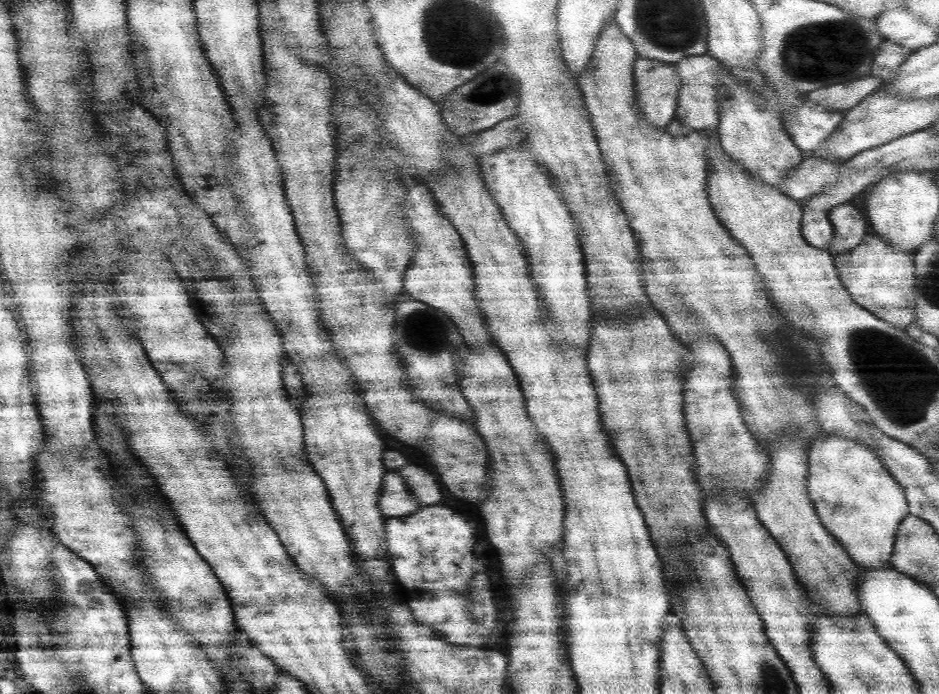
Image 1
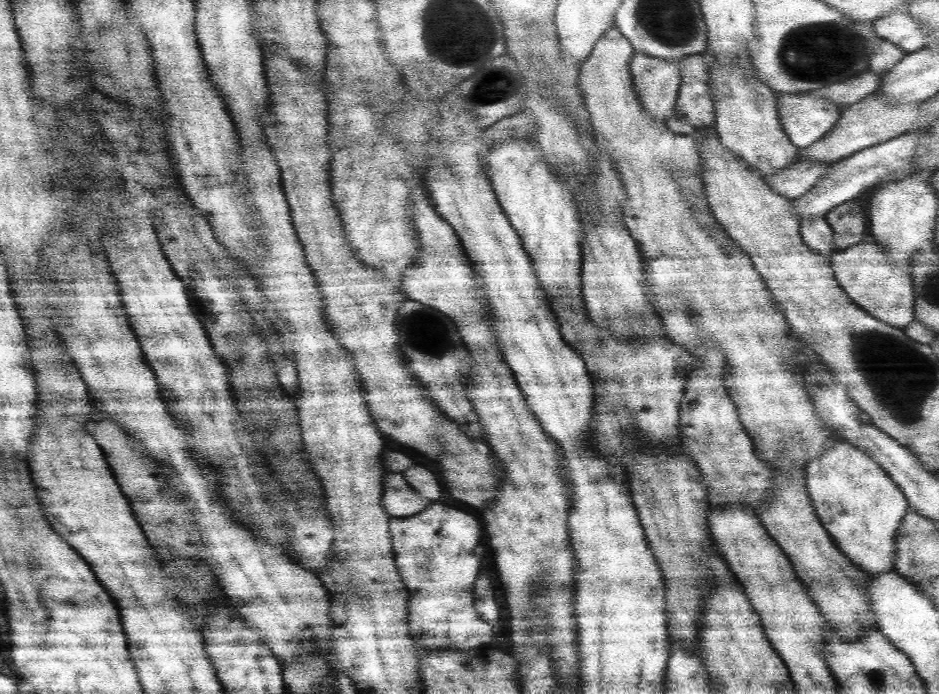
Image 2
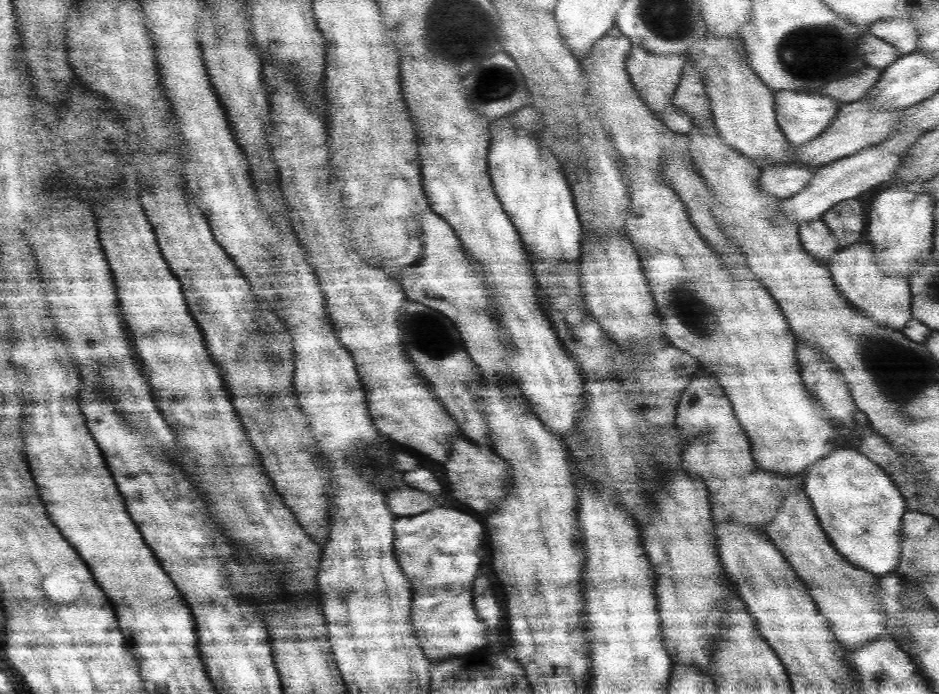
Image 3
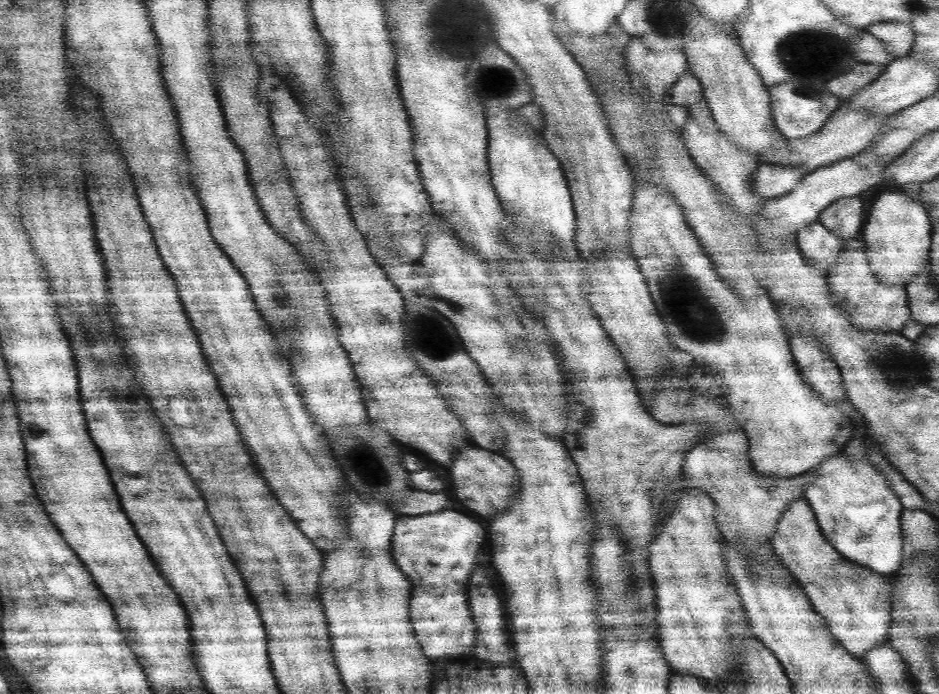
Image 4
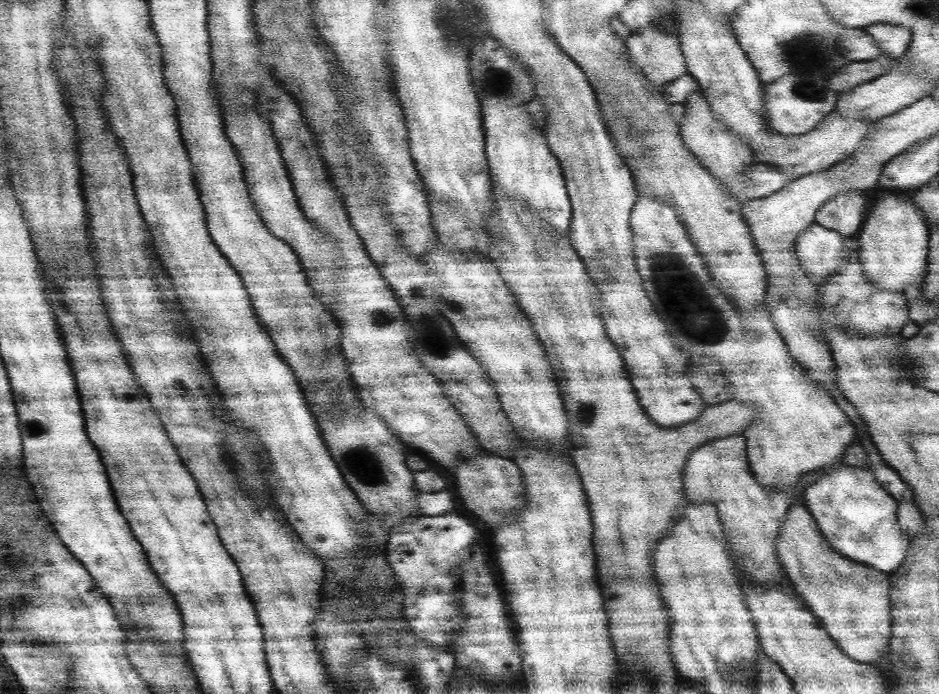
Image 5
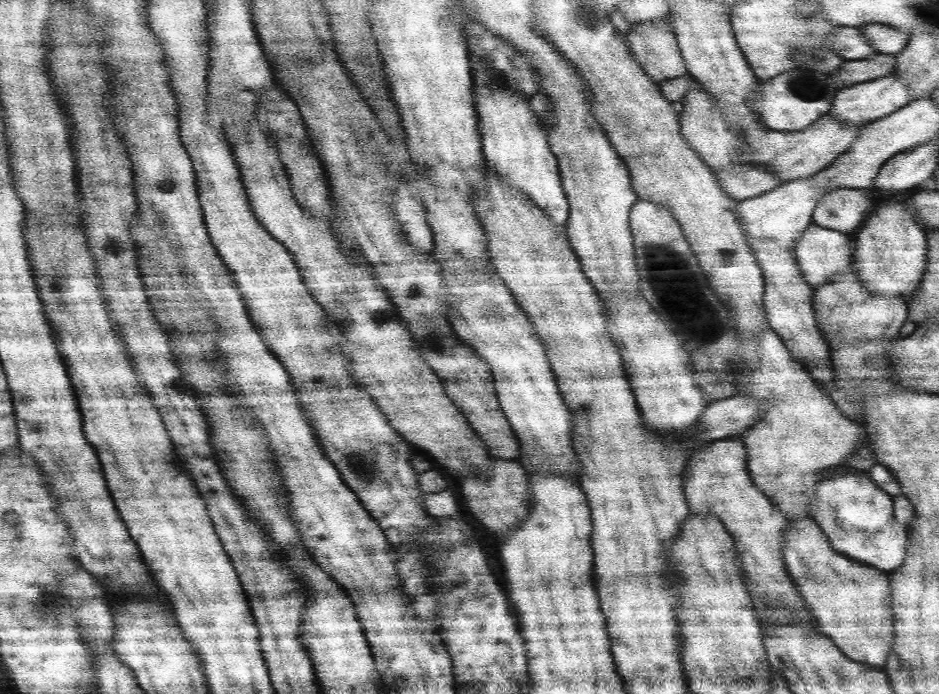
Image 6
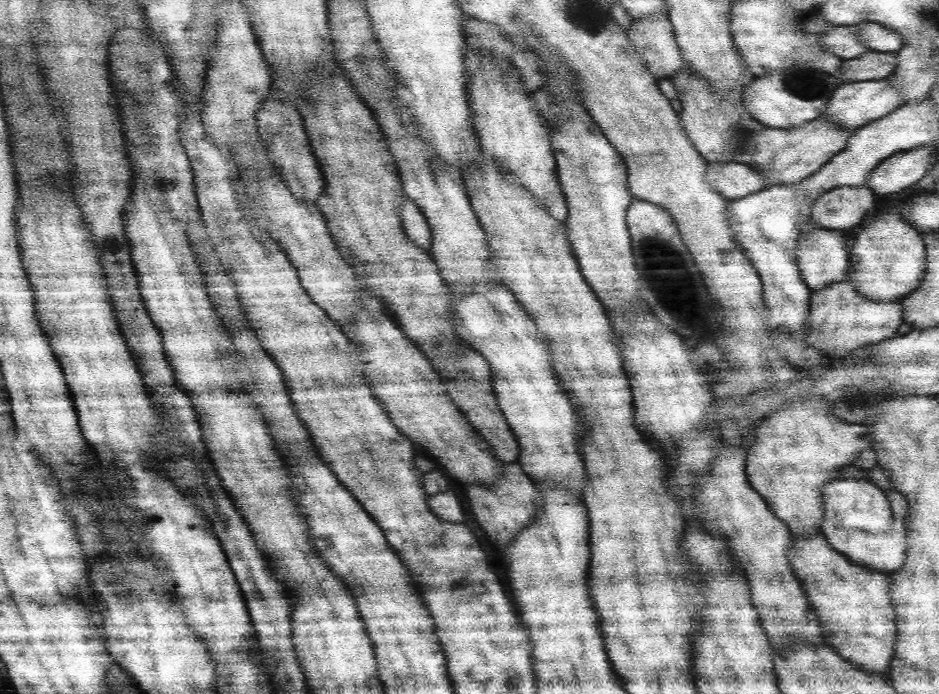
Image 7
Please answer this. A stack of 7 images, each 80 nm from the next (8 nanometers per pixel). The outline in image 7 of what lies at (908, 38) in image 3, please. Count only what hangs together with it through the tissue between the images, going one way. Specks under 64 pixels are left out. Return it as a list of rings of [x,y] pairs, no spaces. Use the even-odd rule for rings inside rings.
[[[872,21],[858,23],[852,26],[858,41],[868,50],[878,52],[897,52],[903,46],[902,39],[896,31]]]

